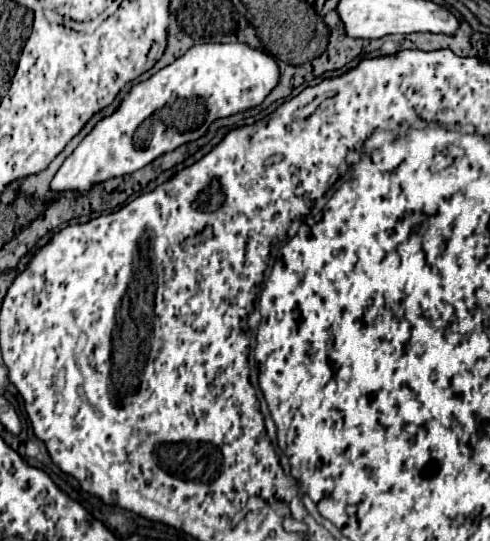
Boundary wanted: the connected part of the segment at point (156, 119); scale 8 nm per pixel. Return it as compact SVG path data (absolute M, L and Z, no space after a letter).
M209 44L209 46L191 46L183 56L179 56L173 64L161 68L151 78L135 84L129 94L121 100L117 110L99 120L95 128L81 140L81 144L73 150L73 154L63 162L59 172L51 182L51 190L67 192L79 190L85 192L91 184L131 174L149 162L153 162L163 152L175 150L177 146L199 138L207 126L223 116L237 114L241 110L253 108L265 100L265 96L275 88L279 82L279 68L275 58L263 50L253 50L245 44Z

